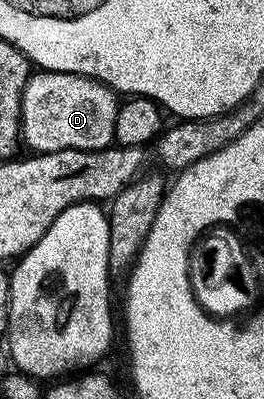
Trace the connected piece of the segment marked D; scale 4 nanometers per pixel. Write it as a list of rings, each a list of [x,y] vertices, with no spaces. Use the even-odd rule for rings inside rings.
[[[39,70],[32,73],[23,89],[22,145],[36,154],[52,154],[58,150],[105,150],[115,142],[119,104],[116,91],[95,78]]]

